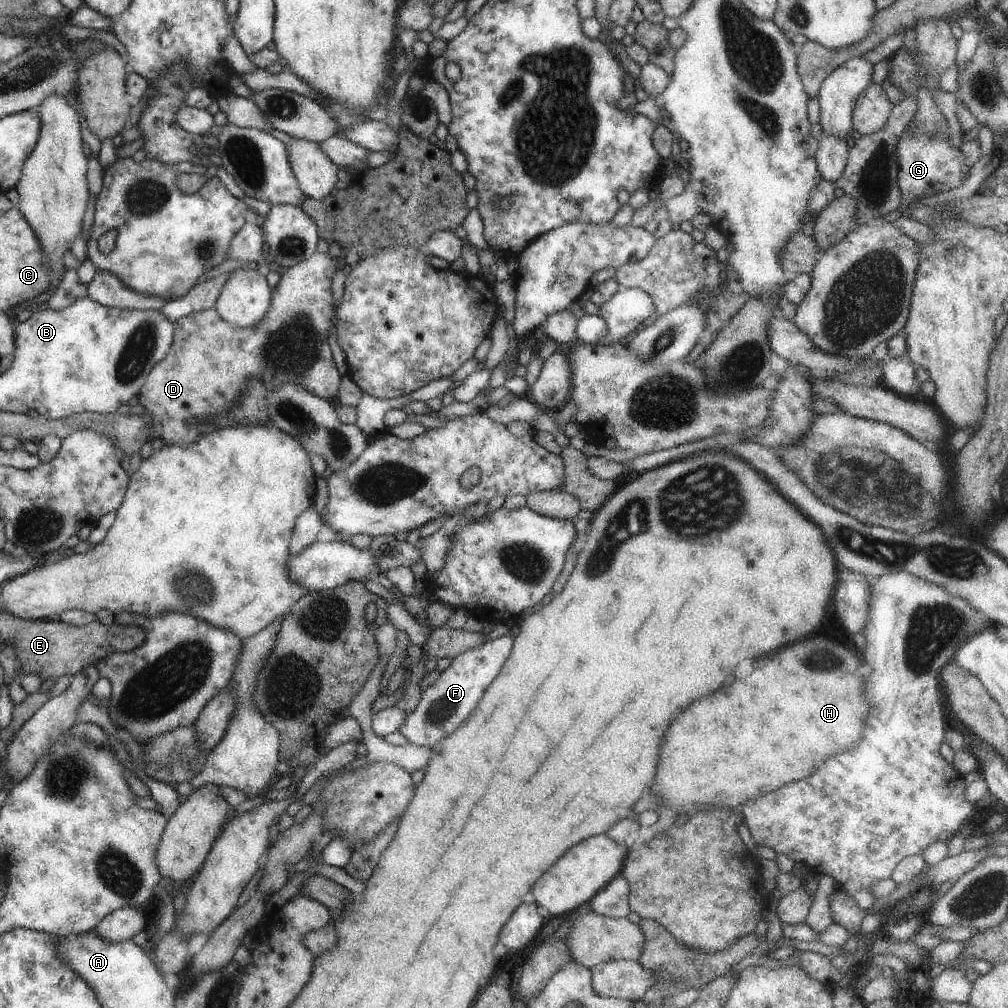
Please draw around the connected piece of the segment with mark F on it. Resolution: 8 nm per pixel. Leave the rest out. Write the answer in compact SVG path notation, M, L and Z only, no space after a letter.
M501 636L454 657L447 669L439 674L439 678L420 692L417 706L407 714L398 729L407 743L431 748L463 725L475 706L478 706L481 694L497 677L511 651L512 643L511 636Z

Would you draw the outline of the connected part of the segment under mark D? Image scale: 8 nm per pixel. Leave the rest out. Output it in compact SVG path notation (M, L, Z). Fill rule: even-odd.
M317 252L300 264L288 267L277 285L271 289L270 306L255 327L235 329L225 325L212 308L179 318L174 323L172 344L167 355L149 372L137 394L144 415L152 419L151 441L156 445L189 445L202 433L214 431L215 427L205 425L202 420L224 411L242 393L249 377L261 379L267 390L280 383L291 382L318 398L334 403L342 377L336 370L326 339L327 331L335 321L331 279L337 270L338 258L331 258L327 252Z

